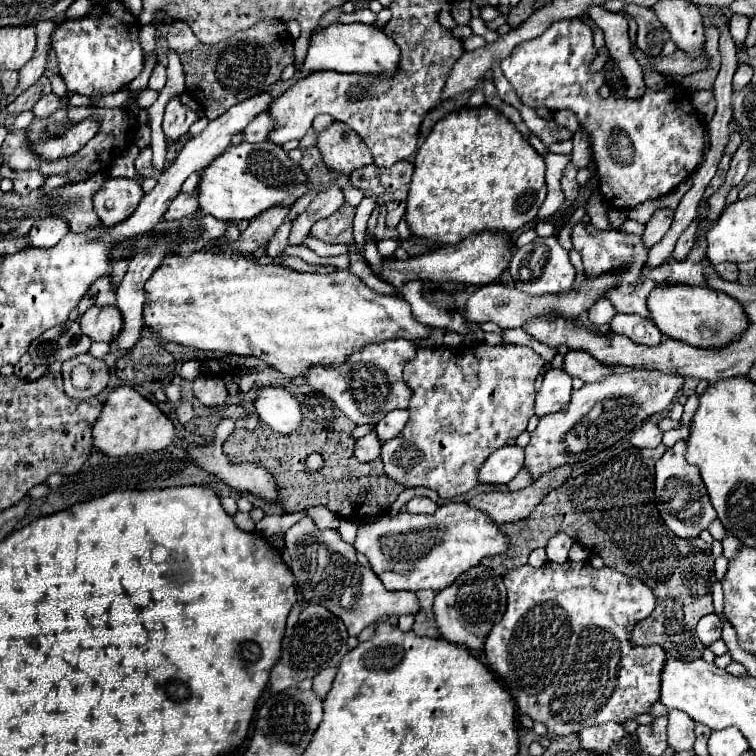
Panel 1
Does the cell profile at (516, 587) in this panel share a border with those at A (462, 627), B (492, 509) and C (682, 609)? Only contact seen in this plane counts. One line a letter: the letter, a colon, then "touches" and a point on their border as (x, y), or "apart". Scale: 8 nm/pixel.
A: touches (503, 613)
B: apart
C: touches (644, 618)

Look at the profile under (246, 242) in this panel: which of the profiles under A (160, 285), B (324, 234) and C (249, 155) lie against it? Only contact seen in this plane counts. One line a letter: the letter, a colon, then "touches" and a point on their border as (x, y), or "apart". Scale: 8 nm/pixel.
A: touches (233, 252)
B: apart
C: touches (270, 208)

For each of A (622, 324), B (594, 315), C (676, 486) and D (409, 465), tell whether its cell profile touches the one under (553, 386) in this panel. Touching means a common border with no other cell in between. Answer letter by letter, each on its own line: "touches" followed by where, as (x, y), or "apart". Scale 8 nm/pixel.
A: apart
B: apart
C: apart
D: touches (534, 403)

